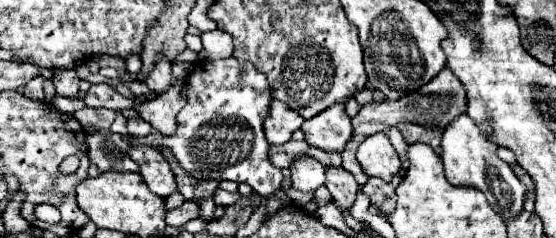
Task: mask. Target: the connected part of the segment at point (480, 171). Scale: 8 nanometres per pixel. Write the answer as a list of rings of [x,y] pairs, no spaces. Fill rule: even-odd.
[[[466,113],[458,115],[444,127],[440,157],[444,165],[444,175],[450,183],[464,185],[464,187],[470,185],[470,187],[478,187],[480,191],[484,191],[490,207],[494,207],[494,211],[506,221],[518,215],[518,211],[522,211],[526,185],[514,175],[512,167],[496,155],[500,145],[490,139],[490,133],[492,133],[492,127],[488,119],[482,123],[476,123]]]

